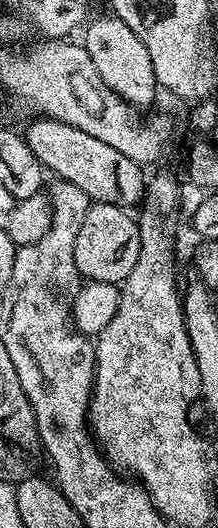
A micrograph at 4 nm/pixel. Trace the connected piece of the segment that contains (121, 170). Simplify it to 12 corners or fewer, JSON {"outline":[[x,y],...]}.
{"outline":[[64,121],[24,138],[43,168],[94,203],[141,204],[136,161]]}

